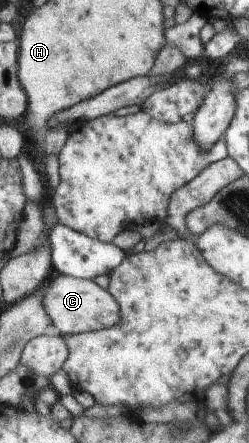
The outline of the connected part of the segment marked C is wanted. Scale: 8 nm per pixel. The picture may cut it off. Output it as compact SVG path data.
M54 274L45 289L45 308L52 318L53 325L61 333L102 331L120 323L120 303L115 295L94 281L86 278L75 278L69 275Z

